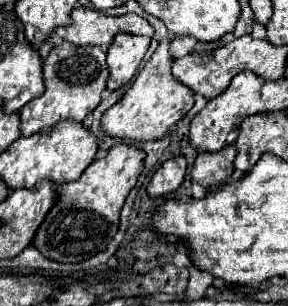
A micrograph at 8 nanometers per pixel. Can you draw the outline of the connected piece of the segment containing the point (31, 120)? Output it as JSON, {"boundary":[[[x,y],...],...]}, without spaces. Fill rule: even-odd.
{"boundary":[[[63,42],[55,46],[47,60],[43,62],[43,80],[45,94],[27,102],[21,108],[21,134],[33,136],[43,132],[45,128],[53,128],[63,120],[83,122],[83,118],[93,112],[101,102],[101,92],[105,90],[105,82],[109,78],[109,70],[105,64],[105,52],[99,46],[75,46]]]}

